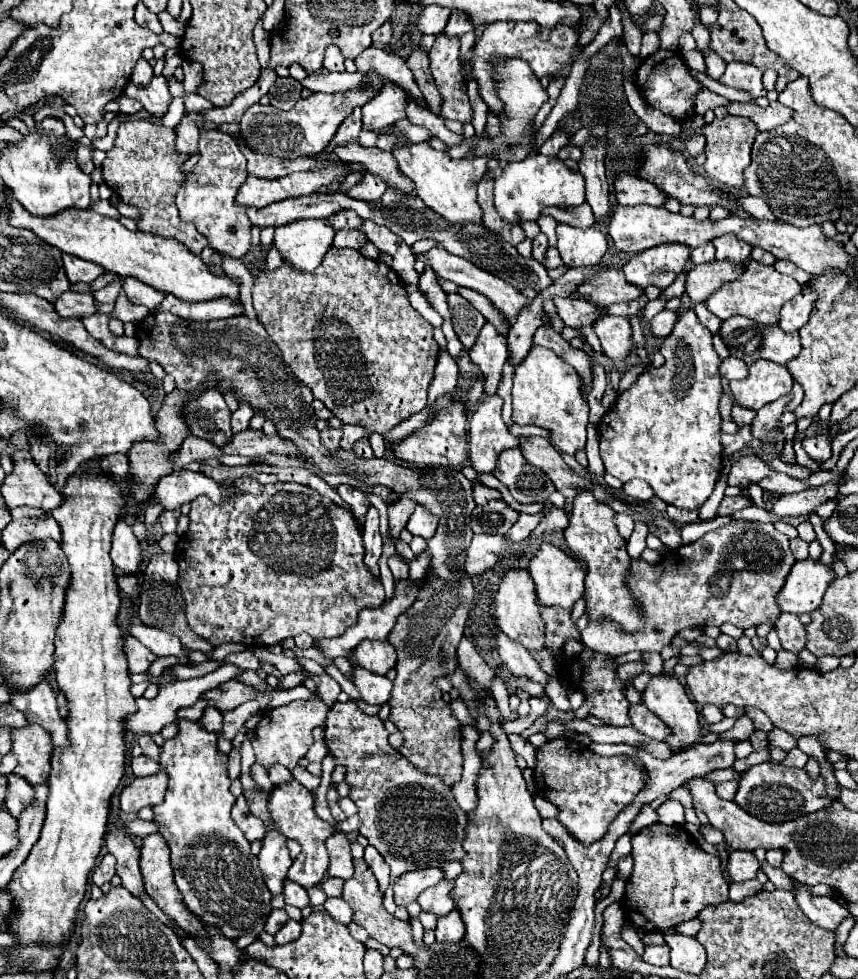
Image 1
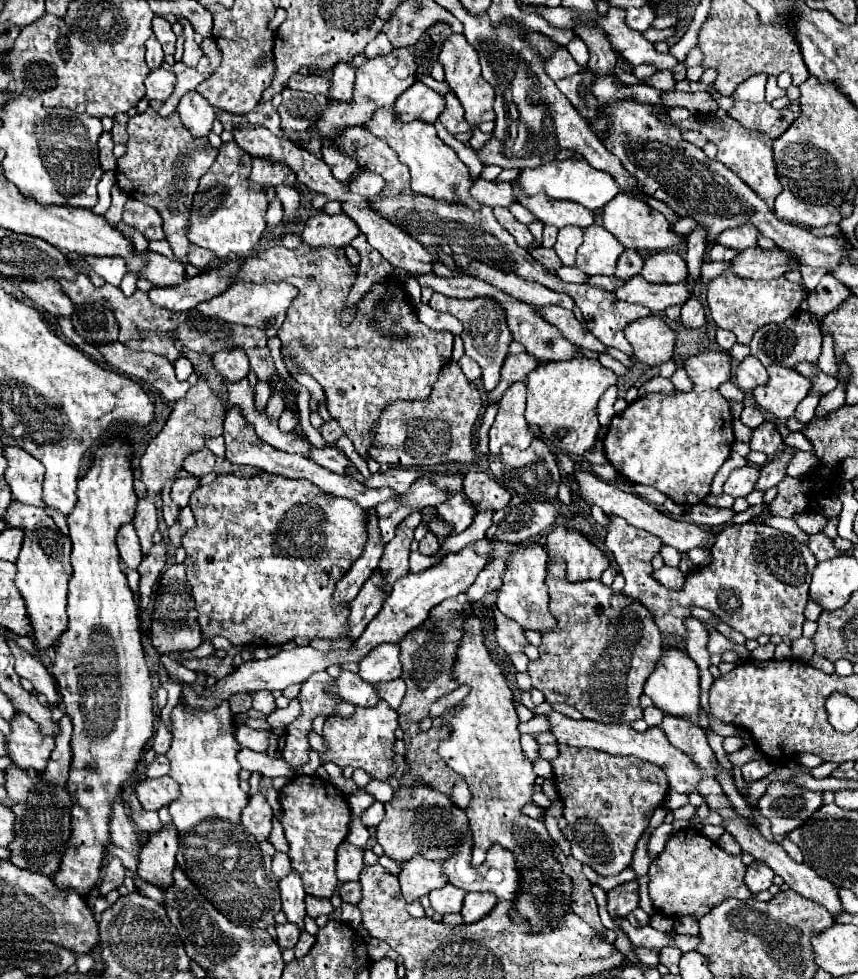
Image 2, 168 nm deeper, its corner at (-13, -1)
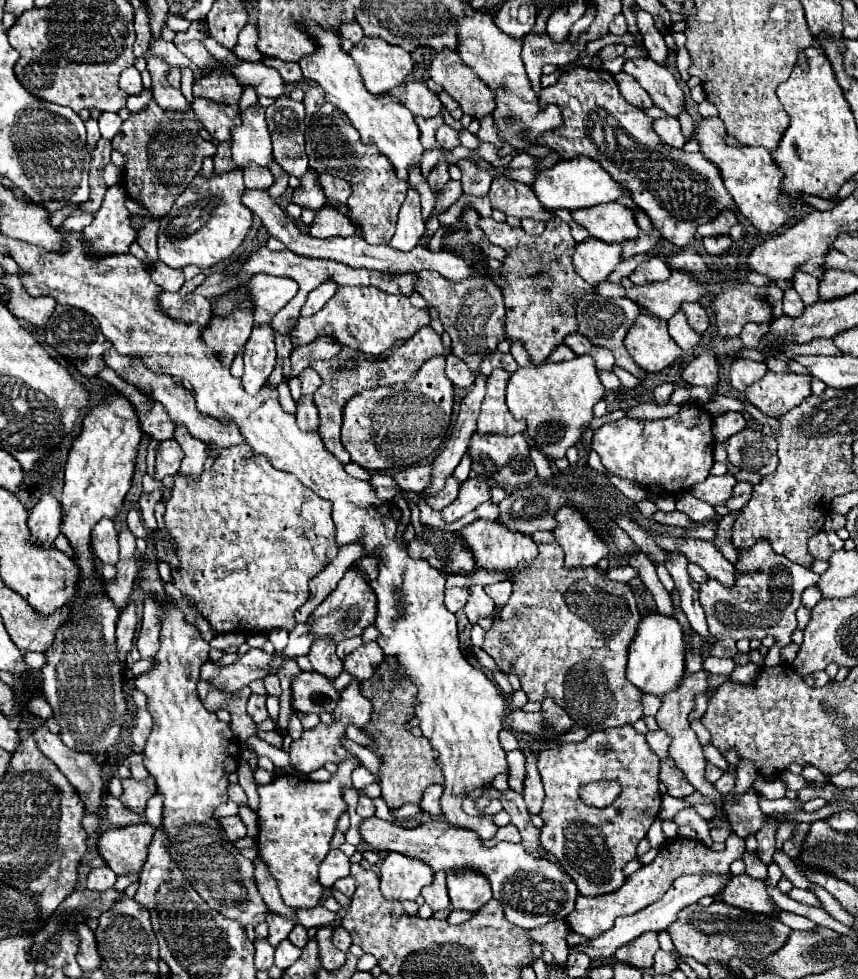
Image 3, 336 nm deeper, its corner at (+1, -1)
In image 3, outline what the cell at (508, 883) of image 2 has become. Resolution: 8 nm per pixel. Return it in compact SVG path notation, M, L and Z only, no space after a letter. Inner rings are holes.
M378 817L364 819L360 825L362 839L374 851L398 851L408 857L414 857L432 867L432 871L476 871L488 877L492 885L494 899L502 901L506 909L506 919L522 929L542 927L556 919L566 919L574 909L574 901L578 895L576 885L546 859L536 859L520 843L500 841L494 847L482 845L478 833L470 829L454 827L446 821L426 821L414 829L398 827Z

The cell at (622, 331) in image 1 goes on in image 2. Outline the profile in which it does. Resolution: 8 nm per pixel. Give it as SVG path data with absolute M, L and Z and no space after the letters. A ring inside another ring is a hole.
M650 315L628 325L626 337L634 347L634 359L644 365L662 365L674 355L676 333L658 315Z

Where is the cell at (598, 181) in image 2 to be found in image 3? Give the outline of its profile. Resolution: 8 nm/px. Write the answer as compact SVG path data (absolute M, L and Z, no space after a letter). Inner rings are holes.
M574 157L570 161L558 161L554 167L540 169L536 173L532 189L546 209L568 209L568 211L594 207L600 203L610 203L610 201L616 201L620 195L626 193L602 169L602 165L598 165L598 161L592 161L588 157Z

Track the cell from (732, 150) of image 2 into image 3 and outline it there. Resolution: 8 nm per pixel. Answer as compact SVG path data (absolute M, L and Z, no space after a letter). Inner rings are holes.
M702 117L694 123L692 129L692 139L700 143L700 153L712 161L724 179L726 189L734 197L740 213L760 231L772 233L780 225L784 225L792 213L786 213L776 205L780 197L780 181L782 181L782 171L776 167L776 163L770 157L768 149L762 147L734 147L726 143L726 127L720 117Z

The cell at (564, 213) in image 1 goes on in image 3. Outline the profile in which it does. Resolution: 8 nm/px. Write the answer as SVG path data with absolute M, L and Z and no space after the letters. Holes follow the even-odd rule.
M492 179L492 187L488 191L492 207L502 211L504 215L512 215L518 219L534 219L534 221L550 221L554 213L544 209L538 201L536 193L530 185L512 181L512 179Z

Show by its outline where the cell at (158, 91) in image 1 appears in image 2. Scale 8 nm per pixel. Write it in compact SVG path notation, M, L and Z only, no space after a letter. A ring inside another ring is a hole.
M154 69L148 73L148 77L144 79L146 85L146 97L148 99L156 99L156 101L166 101L170 97L170 93L174 91L174 73L166 71L166 69Z

